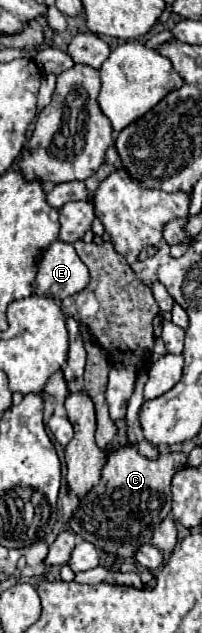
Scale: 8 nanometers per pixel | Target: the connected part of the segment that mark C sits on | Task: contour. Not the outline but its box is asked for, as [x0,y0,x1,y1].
[70,443,186,557]

